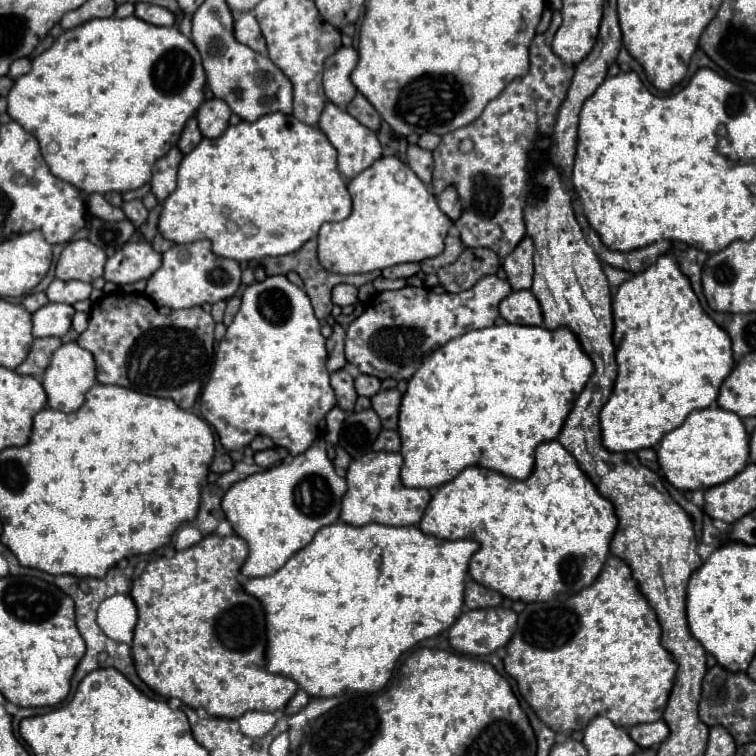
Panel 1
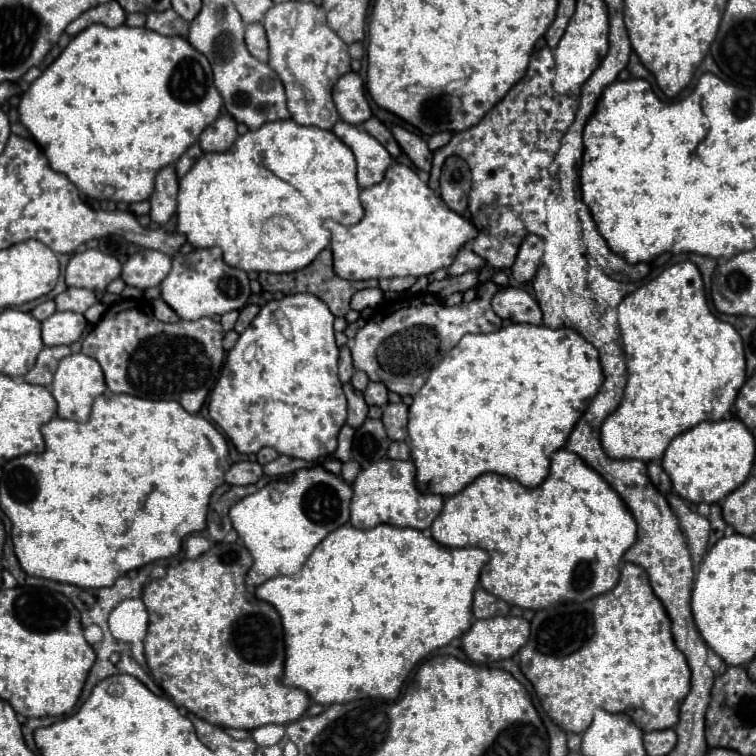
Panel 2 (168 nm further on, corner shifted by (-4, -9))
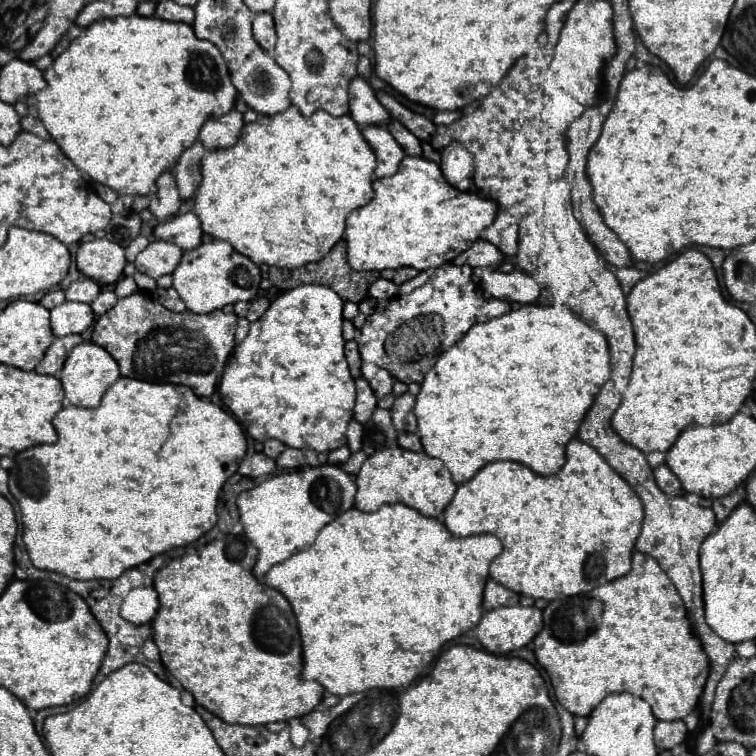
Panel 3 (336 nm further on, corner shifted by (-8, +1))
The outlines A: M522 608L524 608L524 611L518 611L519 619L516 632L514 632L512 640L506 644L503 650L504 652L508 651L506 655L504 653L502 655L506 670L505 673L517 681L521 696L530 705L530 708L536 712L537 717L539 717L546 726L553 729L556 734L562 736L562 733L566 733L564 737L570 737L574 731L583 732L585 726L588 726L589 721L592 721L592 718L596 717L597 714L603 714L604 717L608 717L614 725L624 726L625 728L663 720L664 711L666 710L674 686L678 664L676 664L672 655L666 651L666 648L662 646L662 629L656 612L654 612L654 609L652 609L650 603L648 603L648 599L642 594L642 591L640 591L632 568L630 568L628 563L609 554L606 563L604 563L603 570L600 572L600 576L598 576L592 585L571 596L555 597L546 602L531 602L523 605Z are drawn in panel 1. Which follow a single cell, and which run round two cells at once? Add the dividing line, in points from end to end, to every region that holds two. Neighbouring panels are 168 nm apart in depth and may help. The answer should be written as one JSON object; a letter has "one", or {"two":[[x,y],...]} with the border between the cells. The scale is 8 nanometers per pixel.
{"A":"one"}

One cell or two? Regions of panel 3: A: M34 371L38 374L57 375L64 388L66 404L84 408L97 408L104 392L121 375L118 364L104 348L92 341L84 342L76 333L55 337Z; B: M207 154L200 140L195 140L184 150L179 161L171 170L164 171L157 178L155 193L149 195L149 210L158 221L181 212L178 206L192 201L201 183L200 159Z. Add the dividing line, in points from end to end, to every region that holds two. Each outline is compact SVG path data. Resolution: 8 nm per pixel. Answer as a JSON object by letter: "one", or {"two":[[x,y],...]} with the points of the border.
{"A":{"two":[[83,341],[80,341],[67,354],[58,371],[58,375]]},"B":{"two":[[171,170],[175,181],[175,188],[182,202]]}}

